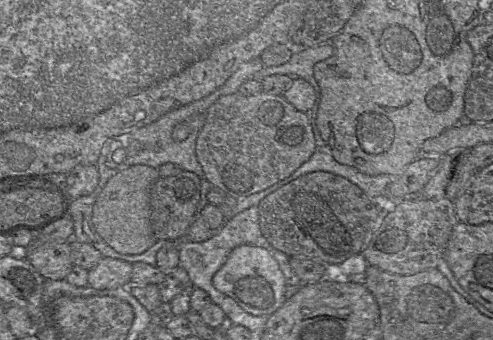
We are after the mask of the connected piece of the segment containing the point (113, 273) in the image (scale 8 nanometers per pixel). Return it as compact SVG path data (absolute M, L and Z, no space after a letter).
M103 257L88 271L88 285L95 289L130 286L133 264L111 257Z

